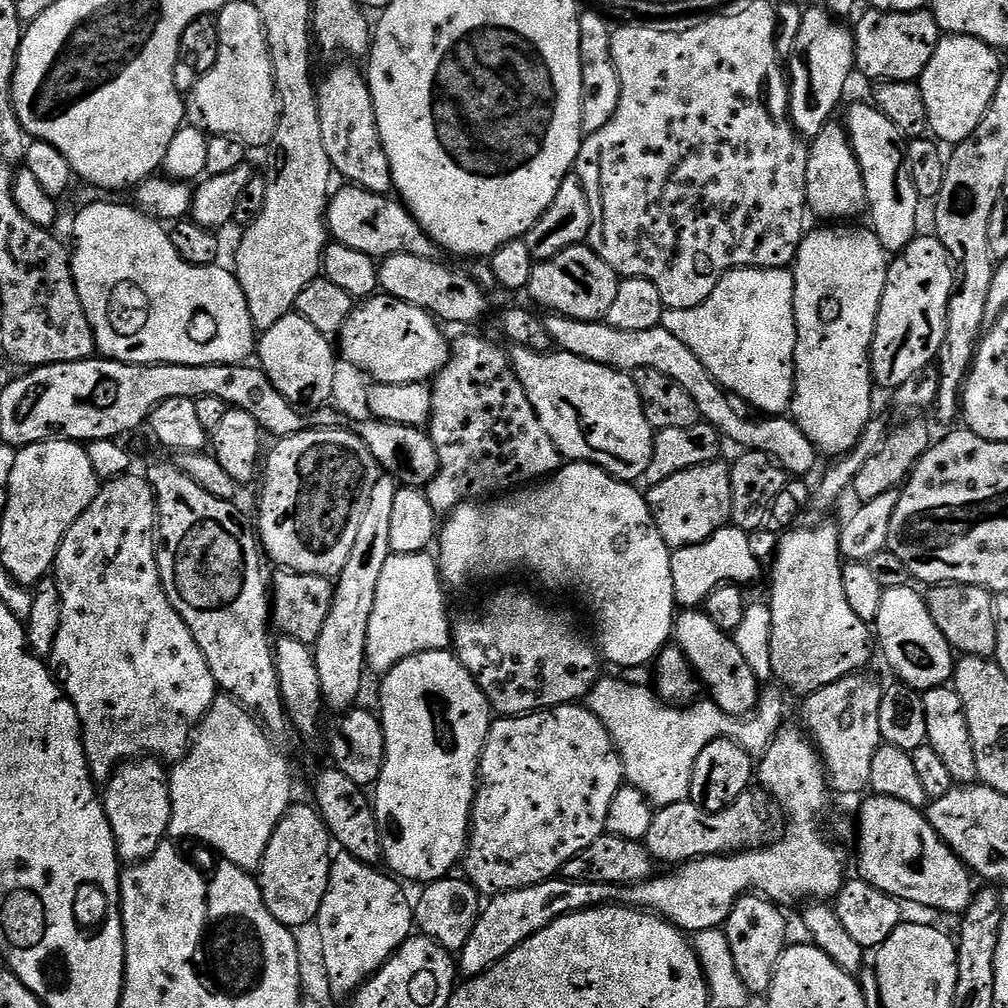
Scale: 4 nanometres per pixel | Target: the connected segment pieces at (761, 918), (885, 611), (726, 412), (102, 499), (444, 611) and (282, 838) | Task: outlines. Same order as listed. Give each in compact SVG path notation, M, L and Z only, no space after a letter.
M749 894L740 896L734 902L734 910L729 912L728 920L722 925L726 942L730 942L730 954L734 954L734 967L738 976L746 982L746 990L753 997L763 997L770 990L774 970L782 958L788 944L787 922L789 917L767 896Z
M915 587L885 588L882 606L878 606L878 618L874 636L878 648L884 651L888 664L899 679L910 687L926 693L932 688L945 687L954 676L954 649L946 642L942 630L934 622L928 609L928 601L915 592Z
M555 314L545 319L544 325L557 349L574 354L586 362L598 362L607 368L629 374L649 368L658 370L658 374L666 374L666 378L674 378L674 382L678 382L678 386L682 386L682 390L686 390L690 398L694 398L694 406L698 406L701 421L716 429L725 441L733 440L734 443L741 444L739 446L741 449L749 452L765 452L793 477L804 476L807 472L815 470L818 453L810 438L802 434L795 420L791 418L747 420L735 408L737 405L730 399L729 393L717 384L710 370L702 366L702 358L698 358L698 354L694 354L690 346L674 338L670 330L662 326L650 330L614 330L614 326L606 322L575 320Z
M143 475L119 476L99 485L94 502L70 526L70 530L62 538L62 546L56 555L54 579L56 589L60 591L62 602L62 622L58 626L58 638L54 642L54 650L50 657L50 668L59 685L70 698L74 710L80 719L80 735L84 738L84 753L88 759L88 769L92 779L107 782L117 767L133 758L155 758L161 762L179 762L188 754L193 735L200 727L201 720L207 716L212 703L216 701L218 689L214 682L214 674L210 674L210 666L206 666L206 658L202 650L198 650L198 642L194 642L194 634L186 626L186 622L174 610L166 590L162 586L162 578L156 561L158 547L158 517L156 515L156 496L152 485Z
M431 551L415 552L414 554L393 554L390 558L386 558L386 567L382 570L382 578L378 582L378 594L374 602L374 614L370 614L370 626L368 627L368 663L367 667L372 668L377 674L389 672L395 664L402 662L406 658L410 658L414 654L422 654L423 652L442 652L452 648L452 624L450 616L448 620L448 604L444 601L445 585L442 583L440 574L440 566L437 557Z
M296 802L286 810L266 846L266 854L258 869L262 898L270 914L293 930L315 921L326 894L328 871L334 859L333 853L328 853L328 828L317 809L308 804Z

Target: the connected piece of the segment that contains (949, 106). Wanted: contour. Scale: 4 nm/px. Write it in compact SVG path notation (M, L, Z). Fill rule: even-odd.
M941 35L934 58L926 62L926 70L922 70L918 81L926 101L928 132L941 145L960 144L978 130L994 90L998 90L1002 65L996 56L997 49L973 36Z

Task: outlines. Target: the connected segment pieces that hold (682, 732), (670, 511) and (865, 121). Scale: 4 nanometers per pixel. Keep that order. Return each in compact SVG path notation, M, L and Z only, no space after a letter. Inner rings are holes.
M601 678L588 691L586 707L600 719L602 726L606 726L624 767L625 781L633 784L638 790L642 790L642 794L646 794L648 801L656 808L665 808L688 799L690 778L694 774L694 762L698 762L698 754L702 754L702 750L706 750L710 742L728 736L731 740L737 740L754 758L766 754L766 750L786 724L784 720L785 693L779 687L776 688L765 687L761 691L760 703L756 705L756 710L750 718L737 718L726 715L711 698L697 699L683 708L665 704L651 687L643 688L640 684L627 684L624 680Z
M713 462L687 468L670 478L666 478L666 482L658 482L647 489L648 508L651 510L654 522L658 526L658 534L662 534L662 538L669 548L675 550L684 548L687 544L706 542L706 538L710 538L710 534L729 527L732 518L732 491L730 490L732 470L727 463L720 463Z
M871 103L852 104L842 117L848 140L852 143L858 166L862 170L862 182L866 186L867 215L872 215L870 227L876 233L878 242L890 254L898 254L918 235L916 223L920 220L922 201L908 171L906 159L906 138Z

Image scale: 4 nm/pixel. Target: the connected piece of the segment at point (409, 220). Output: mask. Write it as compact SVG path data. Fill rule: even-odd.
M337 187L328 202L326 223L329 237L335 243L377 258L414 254L414 258L441 259L441 248L429 238L426 230L422 230L422 226L418 226L399 199L383 192L368 192L365 188L343 187Z

